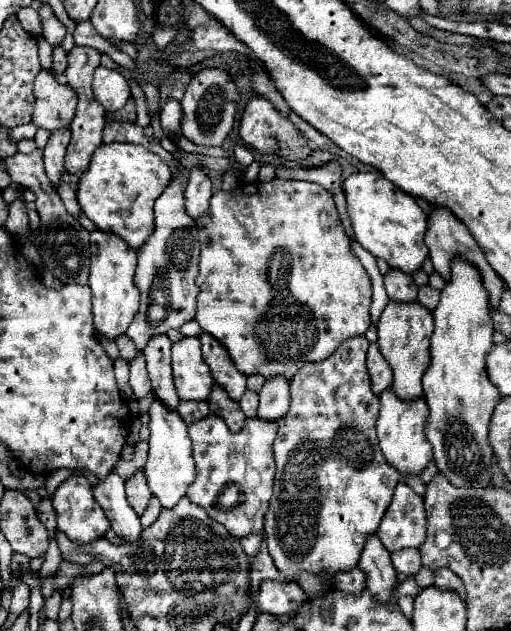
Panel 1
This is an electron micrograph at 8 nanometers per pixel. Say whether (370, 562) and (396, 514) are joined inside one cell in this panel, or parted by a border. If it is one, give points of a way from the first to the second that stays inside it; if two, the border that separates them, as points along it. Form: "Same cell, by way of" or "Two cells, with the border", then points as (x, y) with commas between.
Two cells, with the border (376, 534), (385, 546), (385, 549), (391, 553)

